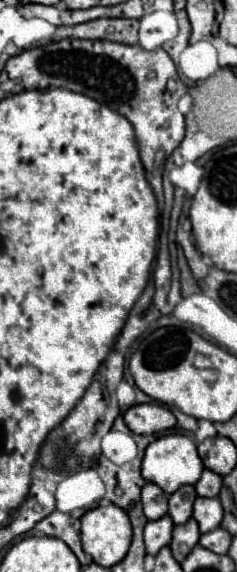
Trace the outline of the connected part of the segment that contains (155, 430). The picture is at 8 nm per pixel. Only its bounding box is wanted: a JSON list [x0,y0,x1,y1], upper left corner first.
[125,404,175,434]

